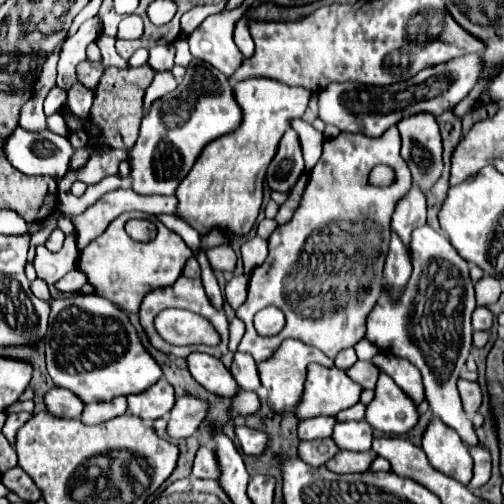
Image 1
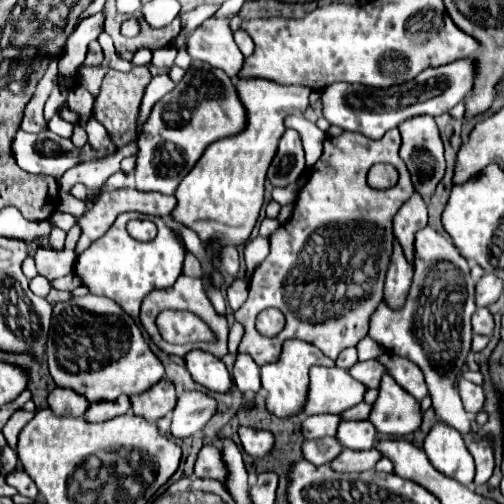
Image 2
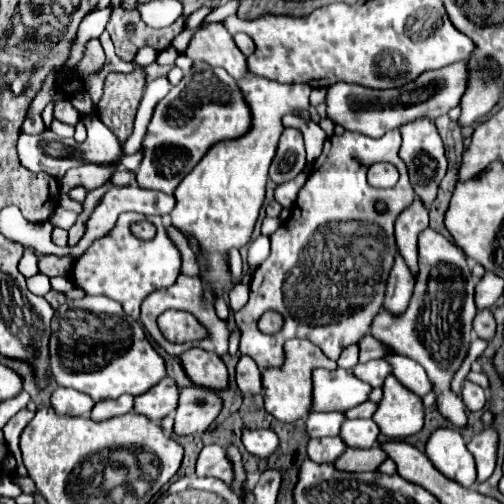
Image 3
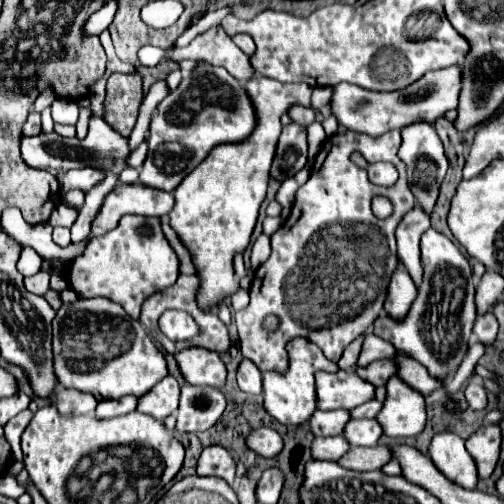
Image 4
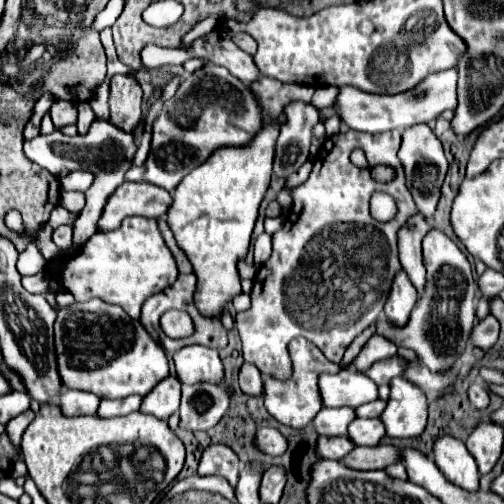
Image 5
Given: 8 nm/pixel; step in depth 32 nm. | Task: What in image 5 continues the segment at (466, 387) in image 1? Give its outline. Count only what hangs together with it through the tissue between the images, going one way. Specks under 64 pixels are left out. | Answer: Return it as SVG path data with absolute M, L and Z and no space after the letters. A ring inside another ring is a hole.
M470 384L470 388L468 388L468 400L470 400L470 406L472 408L476 408L476 410L480 410L480 408L486 408L488 406L488 390L484 388L484 386L480 386L480 384Z

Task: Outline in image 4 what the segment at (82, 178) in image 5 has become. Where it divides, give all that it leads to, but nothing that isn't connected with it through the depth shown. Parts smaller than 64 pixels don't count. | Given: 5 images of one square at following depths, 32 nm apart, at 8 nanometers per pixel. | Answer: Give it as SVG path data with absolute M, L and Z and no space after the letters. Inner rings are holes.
M92 166L86 168L78 168L78 170L70 170L66 172L66 176L59 176L61 192L66 193L74 188L80 188L84 192L88 192L92 186L96 186L98 182L102 182L104 174Z

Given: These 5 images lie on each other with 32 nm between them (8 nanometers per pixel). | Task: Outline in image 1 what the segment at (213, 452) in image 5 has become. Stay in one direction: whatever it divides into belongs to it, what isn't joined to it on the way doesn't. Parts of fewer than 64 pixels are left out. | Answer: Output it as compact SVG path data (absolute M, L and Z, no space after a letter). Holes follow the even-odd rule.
M202 446L196 452L194 466L192 466L192 476L196 476L196 478L216 478L218 476L216 456L212 456L212 448Z

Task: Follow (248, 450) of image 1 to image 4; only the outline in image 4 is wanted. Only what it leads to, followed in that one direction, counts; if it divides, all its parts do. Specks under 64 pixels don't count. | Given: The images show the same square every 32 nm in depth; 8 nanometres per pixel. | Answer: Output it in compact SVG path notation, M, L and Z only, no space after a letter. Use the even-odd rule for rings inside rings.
M256 428L246 436L246 446L264 458L270 458L282 450L282 438L274 428Z

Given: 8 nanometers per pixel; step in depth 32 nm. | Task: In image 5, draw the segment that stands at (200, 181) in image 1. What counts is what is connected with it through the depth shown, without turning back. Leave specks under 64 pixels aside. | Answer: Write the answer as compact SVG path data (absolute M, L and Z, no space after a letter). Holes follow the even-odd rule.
M264 76L248 84L248 88L262 108L262 128L246 146L226 146L212 152L204 164L176 186L172 194L174 202L168 210L168 226L194 266L198 278L194 302L204 316L218 316L230 306L230 300L242 292L236 262L248 252L258 208L270 184L274 144L280 134L278 116L284 112L286 104L294 100L308 102L315 91L315 87L308 84L278 82Z

